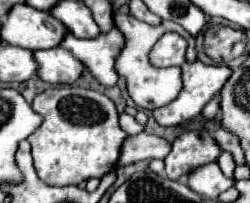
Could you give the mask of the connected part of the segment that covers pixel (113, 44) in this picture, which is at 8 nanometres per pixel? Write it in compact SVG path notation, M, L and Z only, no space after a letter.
M112 25L108 33L98 35L98 39L80 39L68 35L62 41L62 47L70 49L104 87L114 87L118 81L114 63L124 45L126 39L116 25Z

